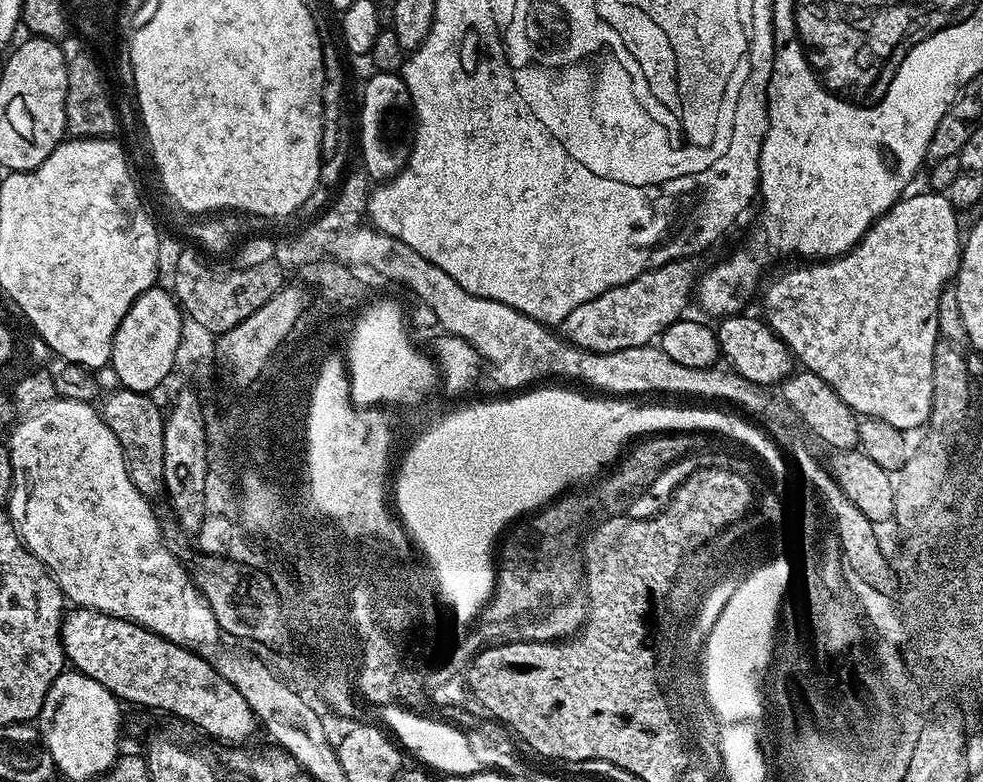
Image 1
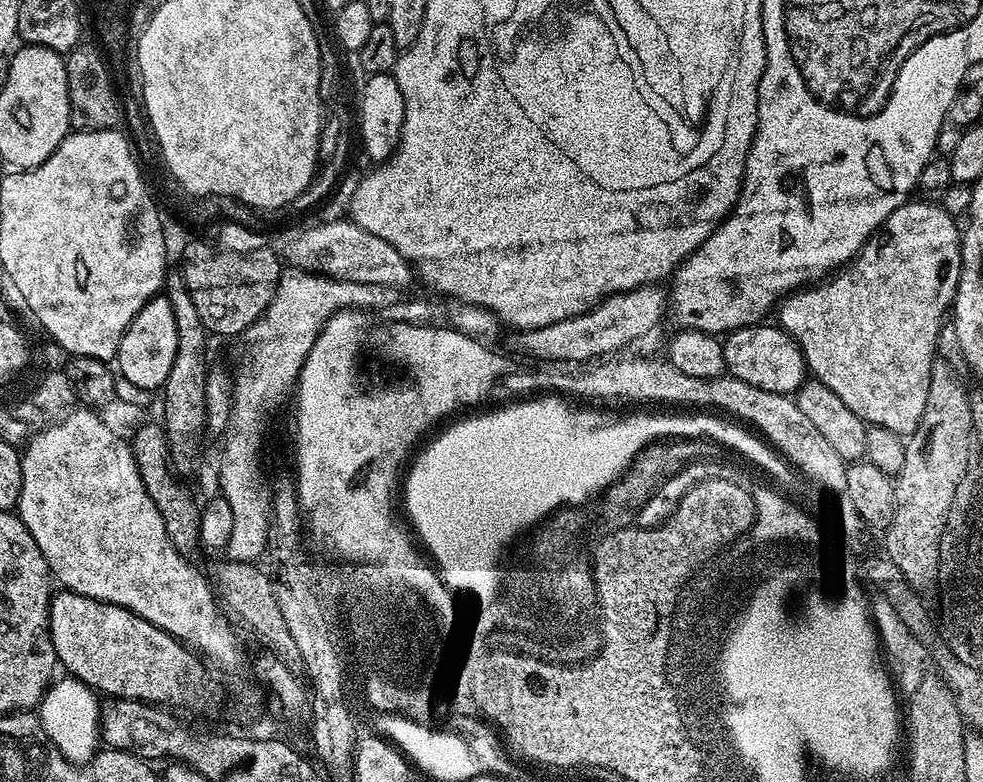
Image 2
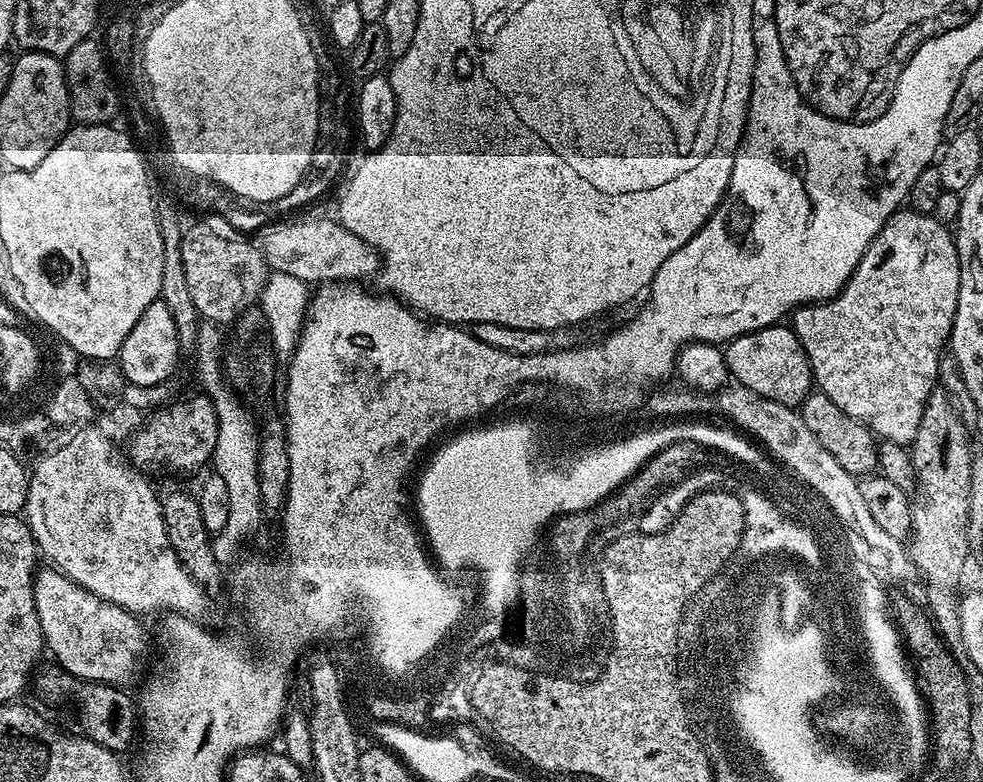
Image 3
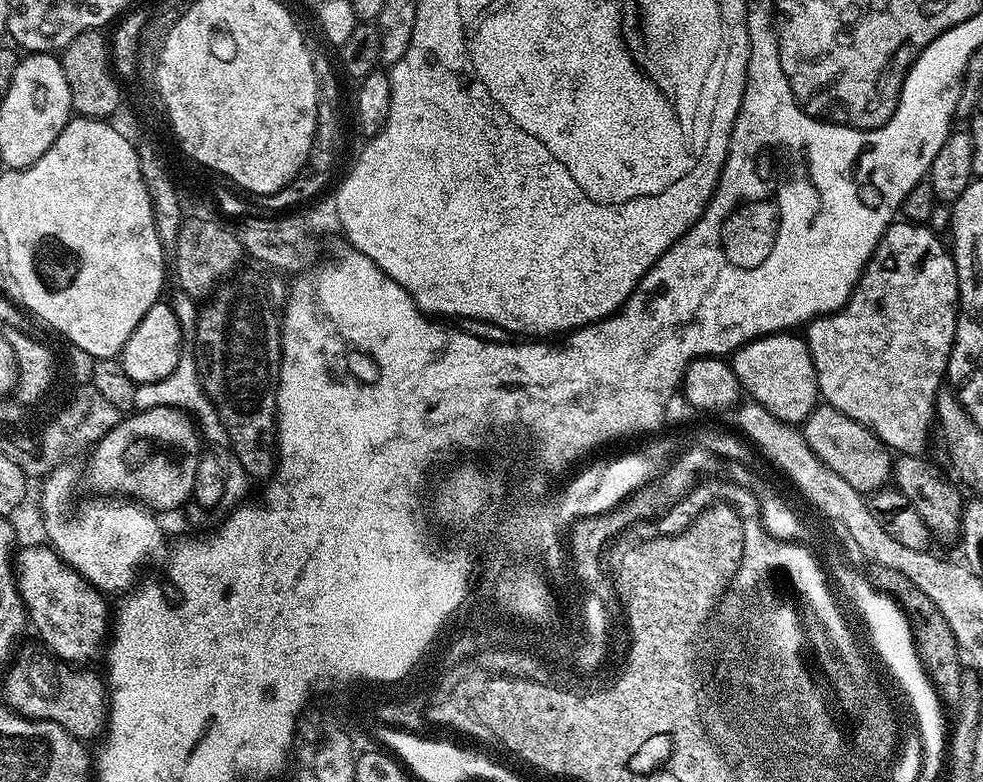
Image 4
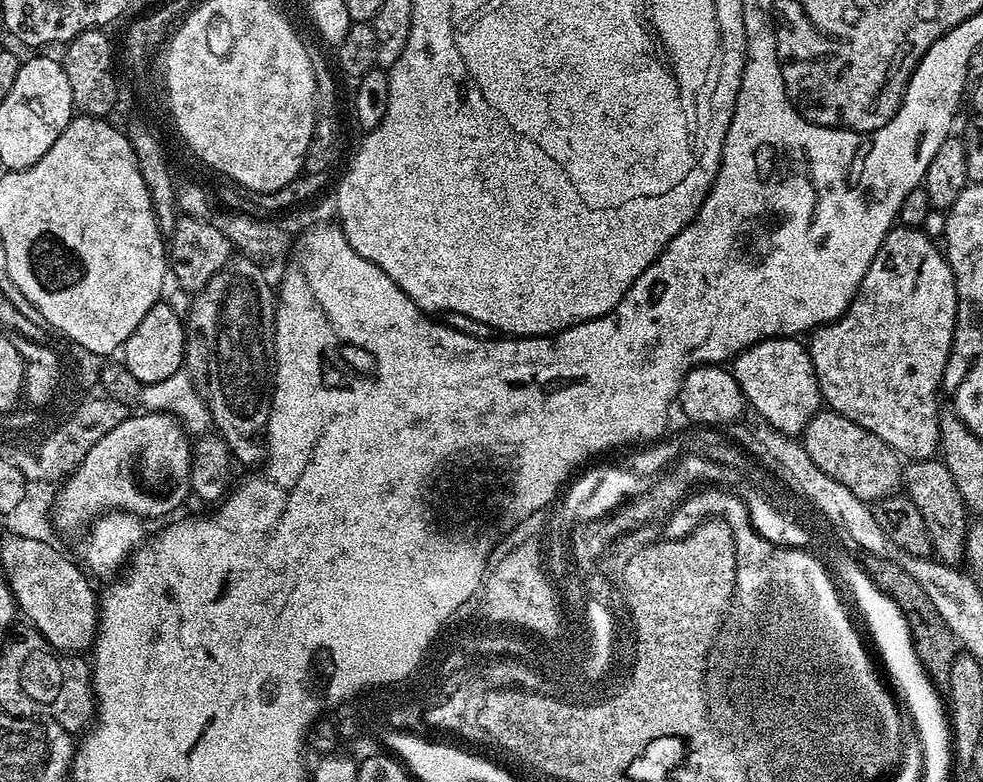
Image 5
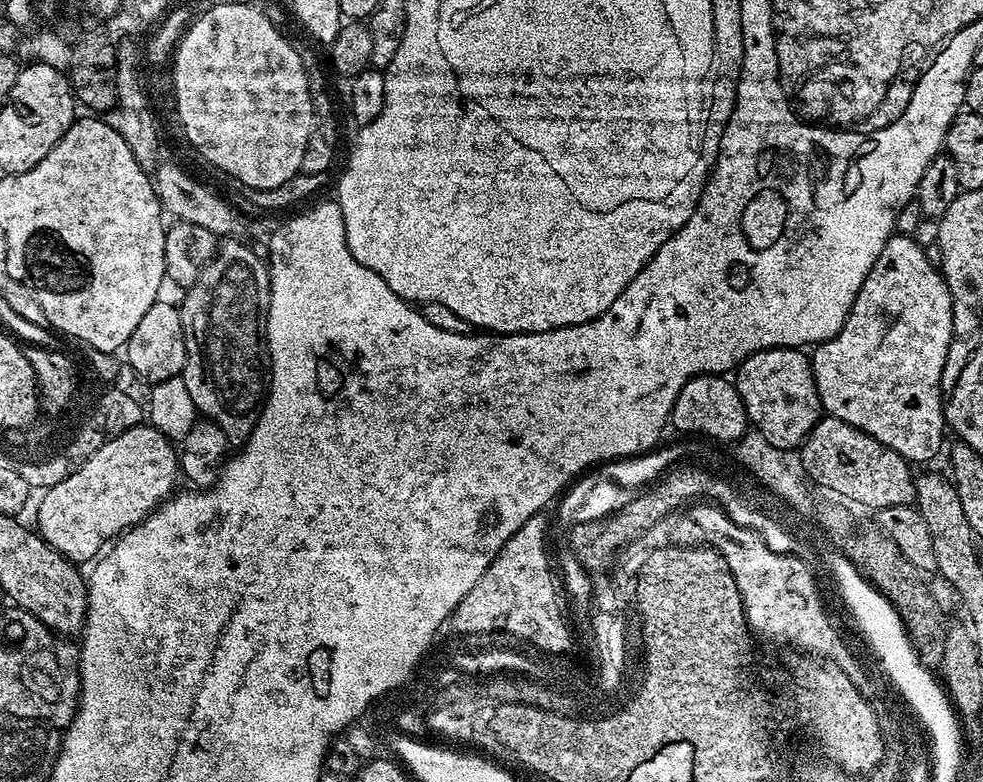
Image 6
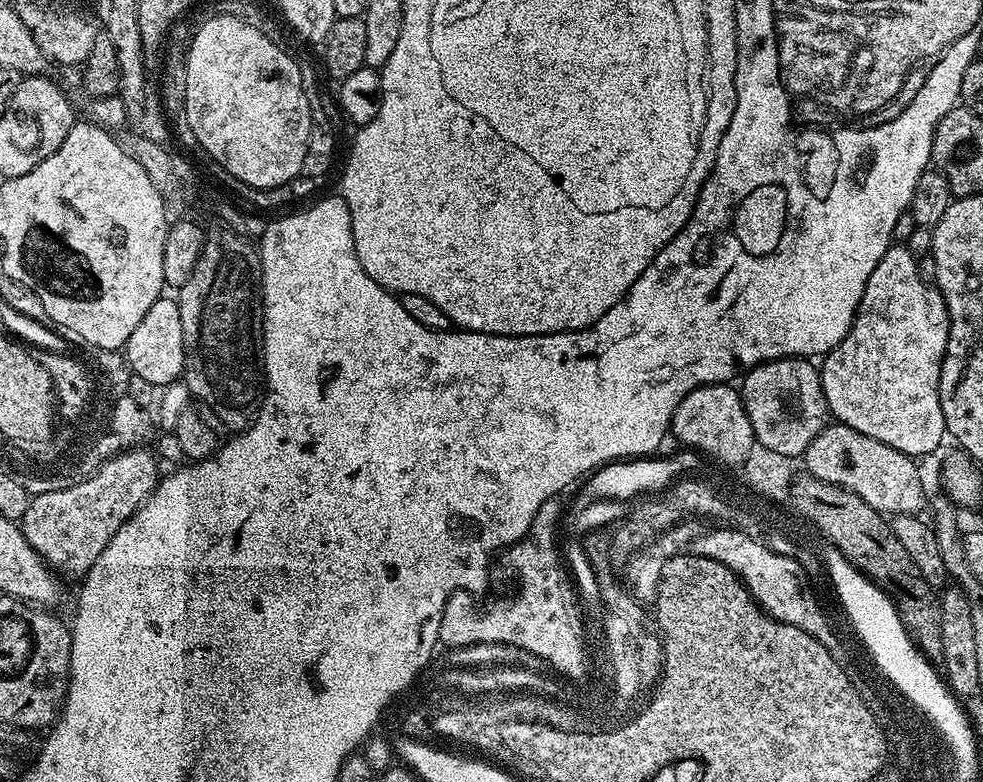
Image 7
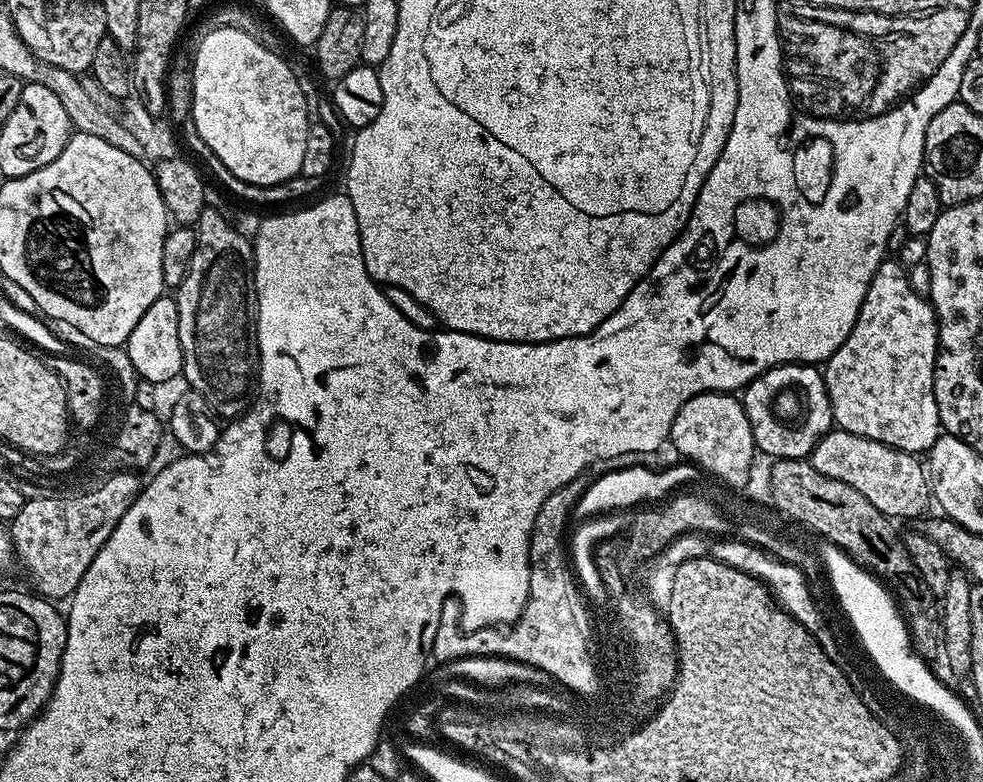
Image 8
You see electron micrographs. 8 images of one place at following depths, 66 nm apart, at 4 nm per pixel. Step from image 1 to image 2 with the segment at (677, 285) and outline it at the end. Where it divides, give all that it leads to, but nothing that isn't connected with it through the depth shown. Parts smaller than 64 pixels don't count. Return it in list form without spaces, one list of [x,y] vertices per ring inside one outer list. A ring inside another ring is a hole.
[[[659,283],[643,284],[629,292],[615,292],[601,304],[594,305],[589,312],[562,318],[562,322],[554,322],[550,326],[517,331],[508,342],[522,353],[542,359],[539,360],[542,362],[596,362],[623,353],[620,351],[627,344],[650,335],[659,326],[664,312],[666,316],[670,296],[660,287]]]

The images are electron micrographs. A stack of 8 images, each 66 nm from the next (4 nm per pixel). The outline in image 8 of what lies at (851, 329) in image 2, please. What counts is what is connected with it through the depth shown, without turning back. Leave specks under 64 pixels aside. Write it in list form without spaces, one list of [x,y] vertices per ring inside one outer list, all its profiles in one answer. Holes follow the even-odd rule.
[[[885,258],[880,263],[866,290],[854,330],[850,330],[846,342],[842,342],[840,349],[823,365],[822,375],[828,401],[832,403],[832,419],[843,431],[888,444],[899,452],[924,454],[942,435],[934,394],[938,321],[931,303],[912,289],[906,277],[900,276],[903,272],[906,268],[899,259]]]

